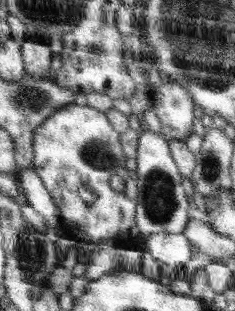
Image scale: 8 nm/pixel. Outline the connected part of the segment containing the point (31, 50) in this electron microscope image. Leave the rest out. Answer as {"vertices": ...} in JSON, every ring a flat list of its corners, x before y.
{"vertices":[[33,37,27,38,20,47,24,71,37,78,52,77,51,57,55,46,43,45,39,39,37,39,37,43,33,43]]}

